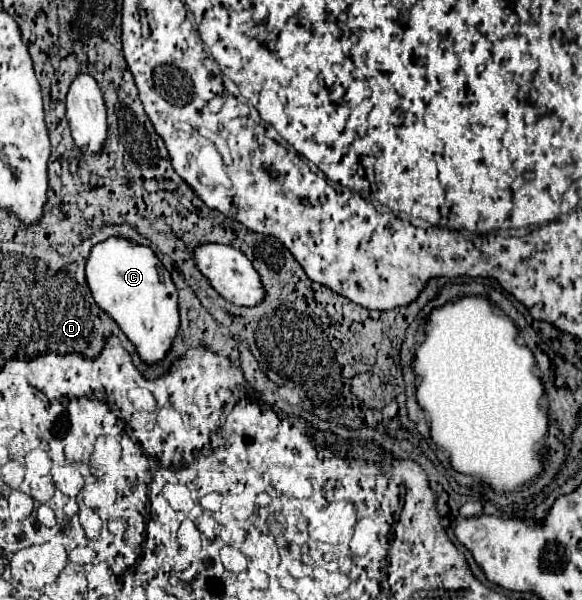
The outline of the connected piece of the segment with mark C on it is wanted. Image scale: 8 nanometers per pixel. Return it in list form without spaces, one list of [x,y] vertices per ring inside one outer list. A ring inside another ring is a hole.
[[[107,237],[105,241],[99,241],[91,247],[89,259],[85,263],[85,275],[87,275],[87,283],[93,293],[95,303],[117,321],[123,333],[137,347],[141,359],[145,363],[161,361],[167,349],[171,347],[171,341],[179,329],[179,307],[177,307],[177,289],[171,281],[171,275],[161,265],[153,249],[149,245],[139,245],[125,237]]]

